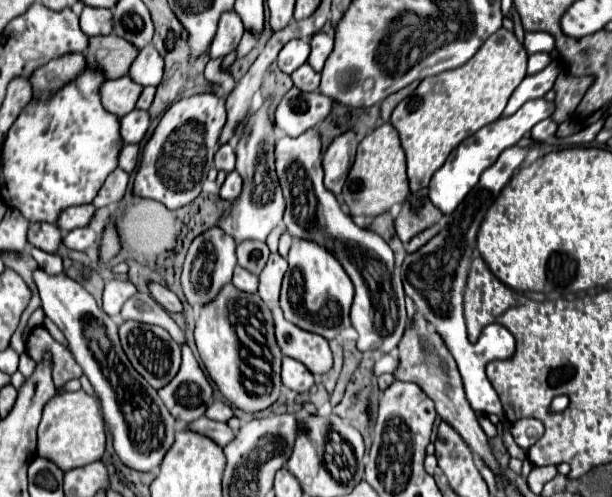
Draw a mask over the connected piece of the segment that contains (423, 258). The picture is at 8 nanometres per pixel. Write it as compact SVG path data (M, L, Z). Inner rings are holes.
M520 146L504 150L504 154L500 154L500 158L480 176L476 190L472 190L472 194L468 198L464 198L464 202L448 216L448 226L444 230L440 230L440 234L436 234L430 242L426 242L420 250L408 254L404 260L404 266L402 266L406 272L406 282L404 282L406 296L410 296L414 300L418 312L426 318L428 324L432 324L436 328L436 332L442 336L446 348L454 356L460 376L464 380L464 390L466 390L472 410L478 414L496 414L498 418L504 416L502 402L486 378L484 364L478 360L478 356L474 352L474 344L466 336L464 288L466 288L468 270L470 270L470 264L474 258L472 246L476 244L476 234L480 230L484 214L488 212L490 204L496 200L500 190L508 184L512 174L520 168L520 164L524 162L524 156L526 156L526 150Z

